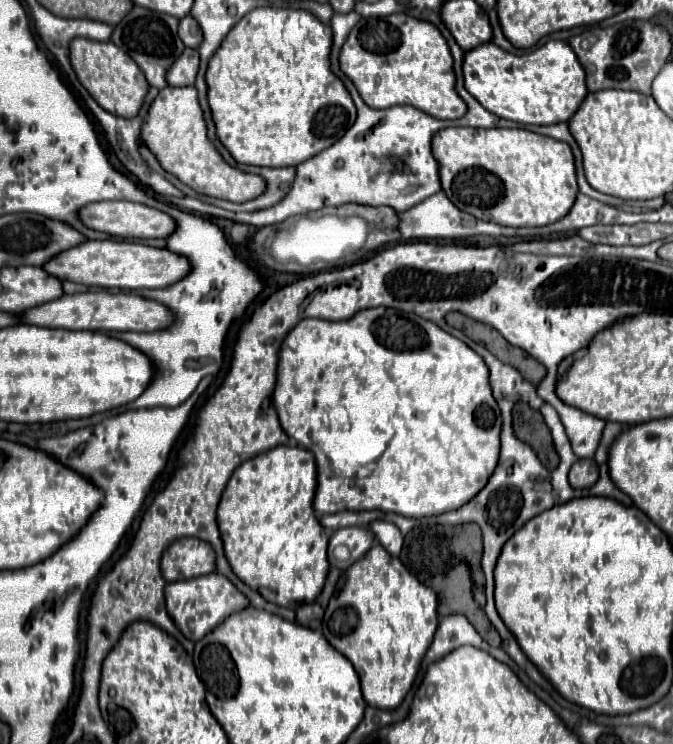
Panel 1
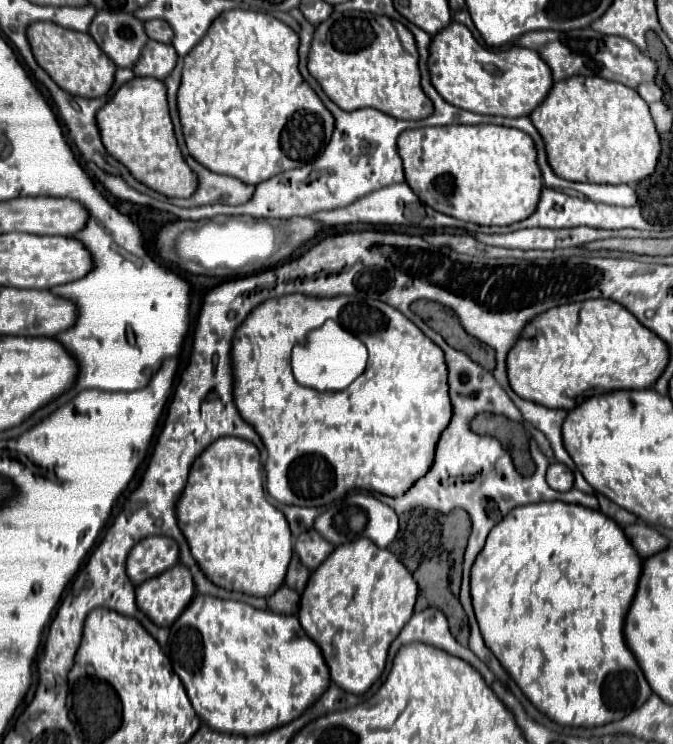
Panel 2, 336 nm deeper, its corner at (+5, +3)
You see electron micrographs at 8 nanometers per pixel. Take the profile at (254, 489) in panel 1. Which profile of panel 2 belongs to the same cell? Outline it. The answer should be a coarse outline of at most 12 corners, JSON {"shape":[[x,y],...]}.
{"shape":[[239,437],[193,461],[175,505],[211,583],[269,597],[291,531]]}

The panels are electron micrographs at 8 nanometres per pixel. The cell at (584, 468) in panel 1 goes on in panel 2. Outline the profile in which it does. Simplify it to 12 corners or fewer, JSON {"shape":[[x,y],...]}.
{"shape":[[553,461],[547,469],[547,483],[555,491],[573,487],[573,473]]}

